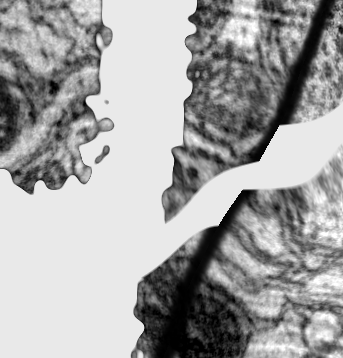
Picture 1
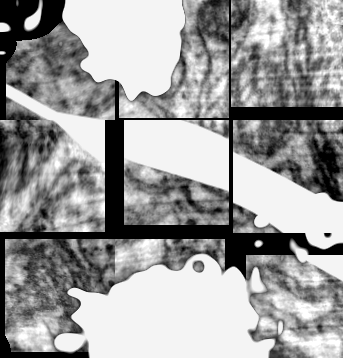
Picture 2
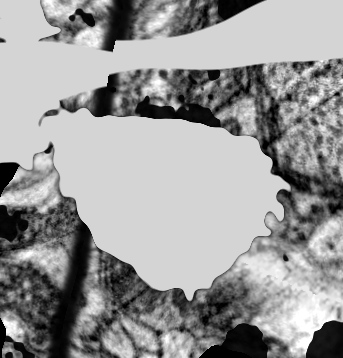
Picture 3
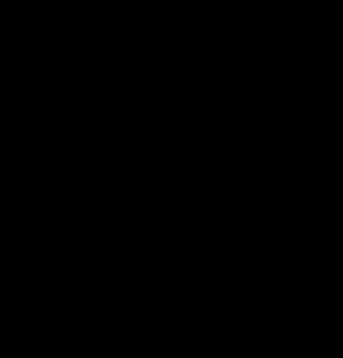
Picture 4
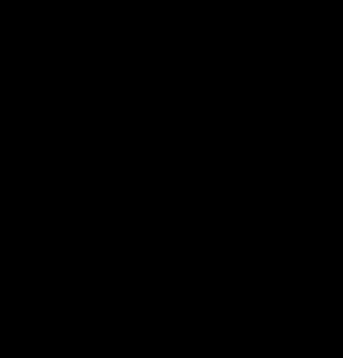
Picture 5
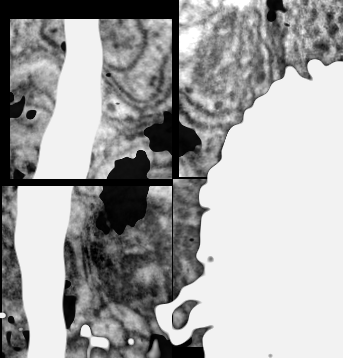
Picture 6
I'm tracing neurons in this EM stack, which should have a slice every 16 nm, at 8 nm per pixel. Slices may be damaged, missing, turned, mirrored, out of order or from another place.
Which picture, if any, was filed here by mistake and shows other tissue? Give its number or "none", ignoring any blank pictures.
none

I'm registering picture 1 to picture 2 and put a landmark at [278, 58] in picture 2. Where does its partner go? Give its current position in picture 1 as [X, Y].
[252, 55]

